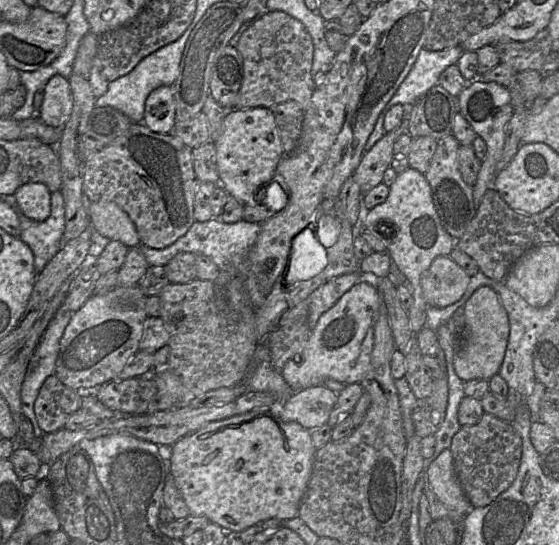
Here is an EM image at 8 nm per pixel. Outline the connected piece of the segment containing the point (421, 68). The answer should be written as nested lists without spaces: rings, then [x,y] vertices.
[[[461,46],[450,47],[441,51],[428,51],[425,49],[420,51],[409,74],[380,113],[364,146],[365,152],[369,151],[386,134],[384,118],[388,110],[396,104],[415,104],[433,86],[438,84],[441,73],[447,67],[457,64],[464,52]]]

